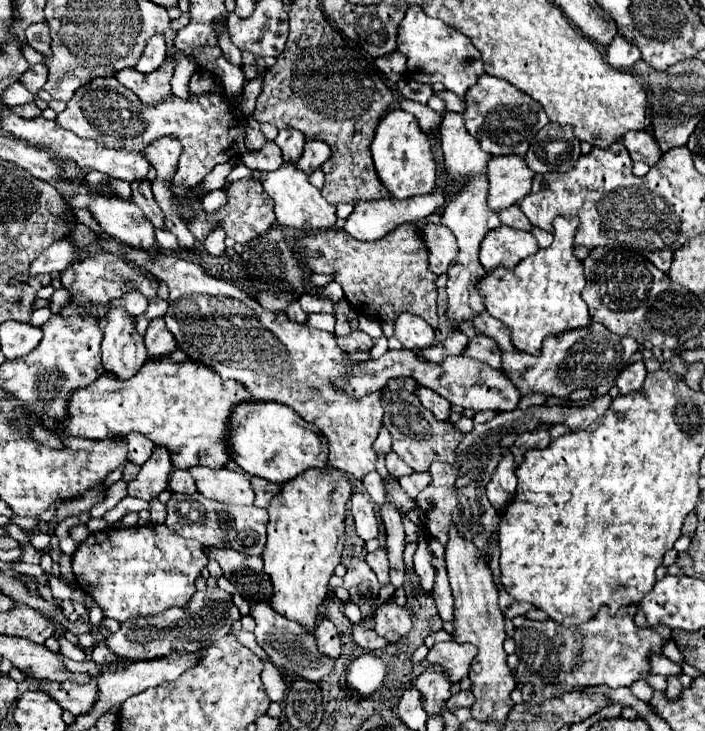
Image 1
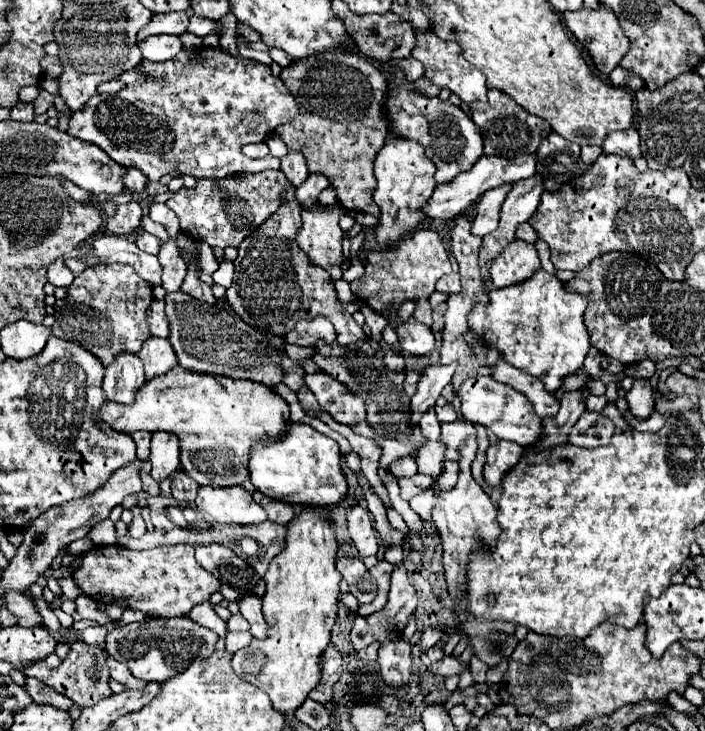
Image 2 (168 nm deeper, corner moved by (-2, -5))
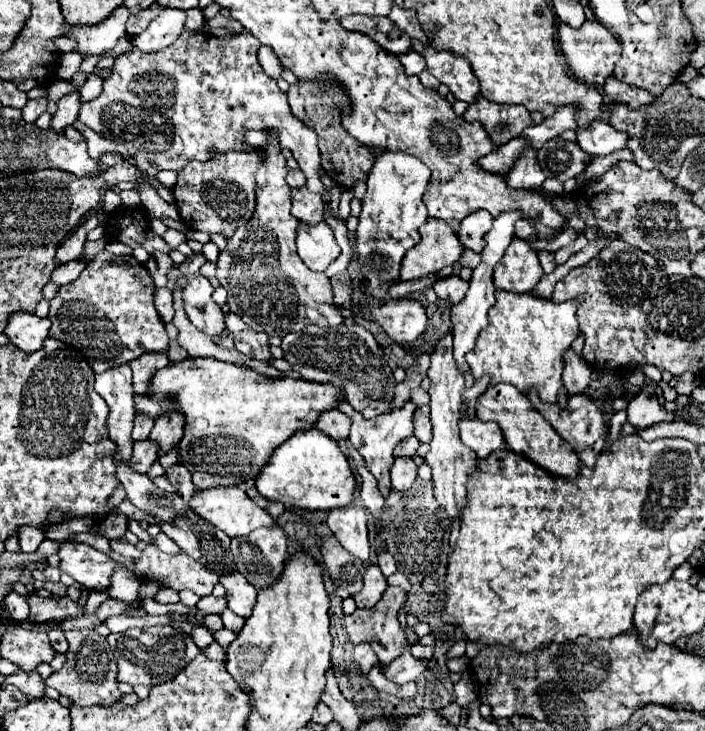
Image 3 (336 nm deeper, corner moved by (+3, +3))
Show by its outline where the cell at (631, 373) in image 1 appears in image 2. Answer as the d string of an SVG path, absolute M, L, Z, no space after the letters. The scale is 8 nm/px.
M634 379L632 389L626 393L626 401L630 405L630 413L644 421L654 411L654 391L648 383L648 379Z

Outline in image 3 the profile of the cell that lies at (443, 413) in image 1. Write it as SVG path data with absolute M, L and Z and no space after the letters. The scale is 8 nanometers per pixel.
M423 405L423 407L417 407L417 409L415 409L413 423L415 423L415 431L413 431L413 435L415 435L415 437L421 441L421 443L429 443L429 441L431 441L429 405Z

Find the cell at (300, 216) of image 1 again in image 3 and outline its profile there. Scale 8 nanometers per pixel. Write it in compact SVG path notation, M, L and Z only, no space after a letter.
M301 221L297 227L297 253L309 269L325 271L341 255L341 249L325 221L319 225L303 225Z

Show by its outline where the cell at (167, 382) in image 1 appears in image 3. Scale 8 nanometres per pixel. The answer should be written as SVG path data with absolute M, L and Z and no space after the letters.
M187 357L179 363L169 363L165 369L155 373L151 379L151 397L135 397L135 411L147 413L147 417L155 419L167 413L169 403L179 407L179 411L185 415L185 433L179 443L179 459L191 471L195 487L203 491L219 485L243 485L255 479L263 463L283 441L287 441L295 431L311 429L317 417L323 411L333 409L341 397L343 395L333 385L293 377L267 379L257 371L239 367L235 363Z

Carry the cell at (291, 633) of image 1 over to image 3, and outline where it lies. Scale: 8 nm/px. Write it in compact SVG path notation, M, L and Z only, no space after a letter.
M233 573L233 575L225 575L225 579L221 577L223 587L227 589L227 607L237 613L239 617L247 619L251 615L251 609L255 605L257 599L257 589L241 575L241 573Z

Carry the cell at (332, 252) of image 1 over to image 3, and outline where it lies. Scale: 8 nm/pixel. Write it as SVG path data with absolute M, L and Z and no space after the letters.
M427 219L419 233L421 233L419 245L409 249L403 257L399 281L419 279L437 269L453 265L465 251L457 233L449 227L447 221Z

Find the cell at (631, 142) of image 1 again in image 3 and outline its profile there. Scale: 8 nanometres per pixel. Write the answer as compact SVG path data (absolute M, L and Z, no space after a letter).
M595 121L591 129L577 131L577 143L589 155L609 155L613 151L627 147L627 141L629 141L627 133L613 129L605 121Z

